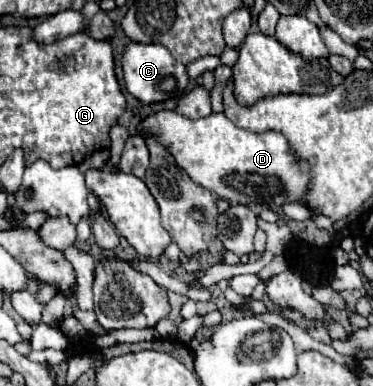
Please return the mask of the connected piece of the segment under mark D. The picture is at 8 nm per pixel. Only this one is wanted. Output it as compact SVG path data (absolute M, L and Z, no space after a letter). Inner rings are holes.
M163 109L145 117L139 123L137 133L145 139L157 137L157 141L161 141L161 145L173 153L177 165L185 169L195 183L231 205L259 203L263 207L281 207L287 201L297 203L305 195L309 165L295 161L287 139L277 131L253 133L233 125L223 113L187 119L177 111Z

